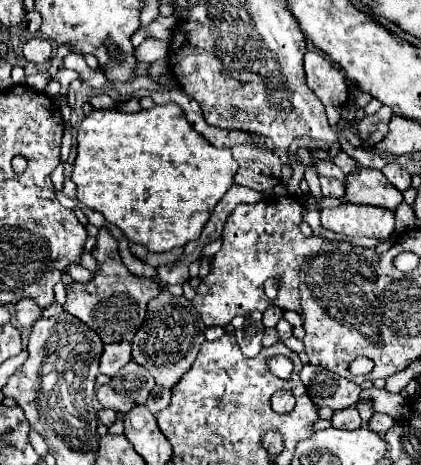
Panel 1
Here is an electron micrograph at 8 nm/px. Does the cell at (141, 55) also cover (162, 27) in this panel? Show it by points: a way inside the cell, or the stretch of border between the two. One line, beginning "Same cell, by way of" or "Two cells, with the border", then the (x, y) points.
Two cells, with the border (135, 48), (138, 48), (147, 38), (156, 38), (169, 44)

